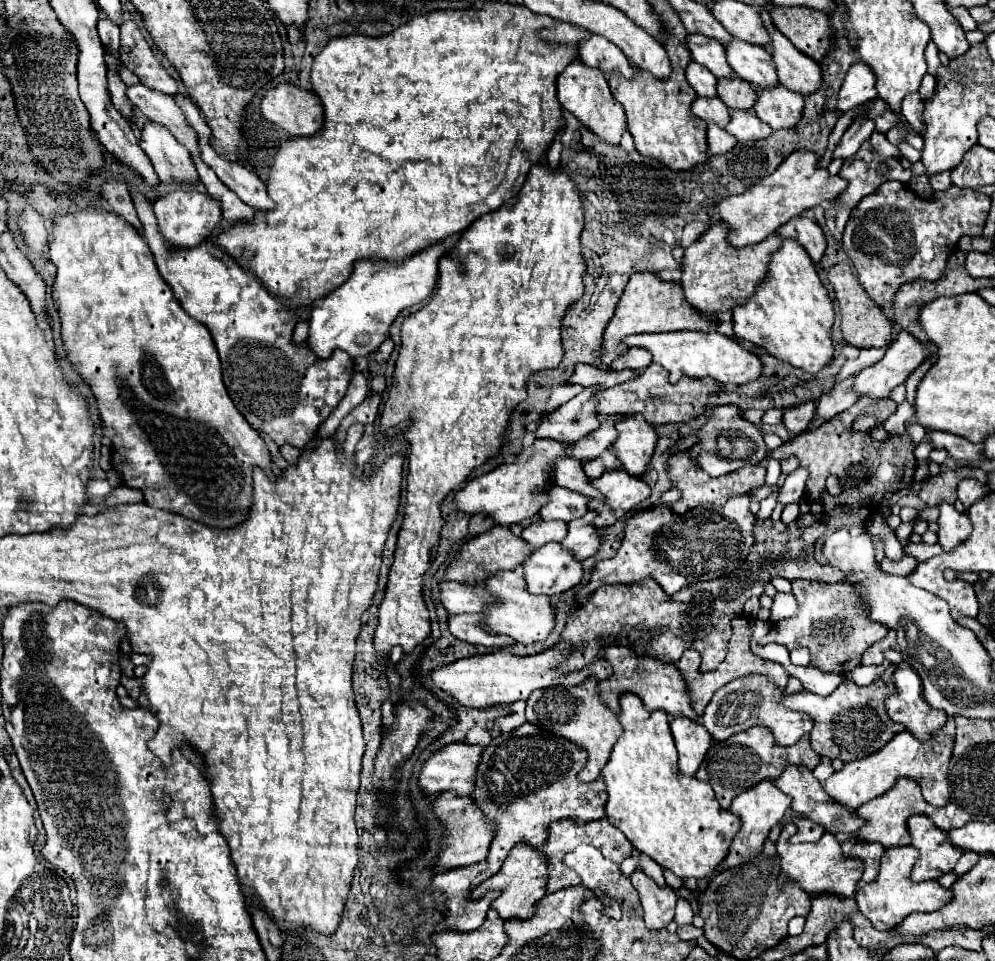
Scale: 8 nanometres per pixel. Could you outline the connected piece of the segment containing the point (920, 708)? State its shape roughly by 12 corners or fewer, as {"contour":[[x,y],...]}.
{"contour":[[908,663],[894,671],[896,693],[884,699],[892,721],[918,739],[946,723],[922,697]]}

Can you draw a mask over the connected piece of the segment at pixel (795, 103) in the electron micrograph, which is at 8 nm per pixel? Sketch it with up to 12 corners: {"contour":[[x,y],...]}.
{"contour":[[786,87],[764,89],[754,113],[774,131],[802,119],[804,97]]}

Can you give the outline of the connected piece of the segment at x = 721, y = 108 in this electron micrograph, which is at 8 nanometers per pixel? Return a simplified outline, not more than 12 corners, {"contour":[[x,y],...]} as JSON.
{"contour":[[698,97],[692,113],[706,121],[726,127],[730,109],[718,97],[706,101]]}

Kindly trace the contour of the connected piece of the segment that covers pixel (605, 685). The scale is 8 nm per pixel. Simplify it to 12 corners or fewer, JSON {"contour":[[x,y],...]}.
{"contour":[[608,647],[600,697],[618,713],[634,693],[648,711],[698,719],[676,665]]}

